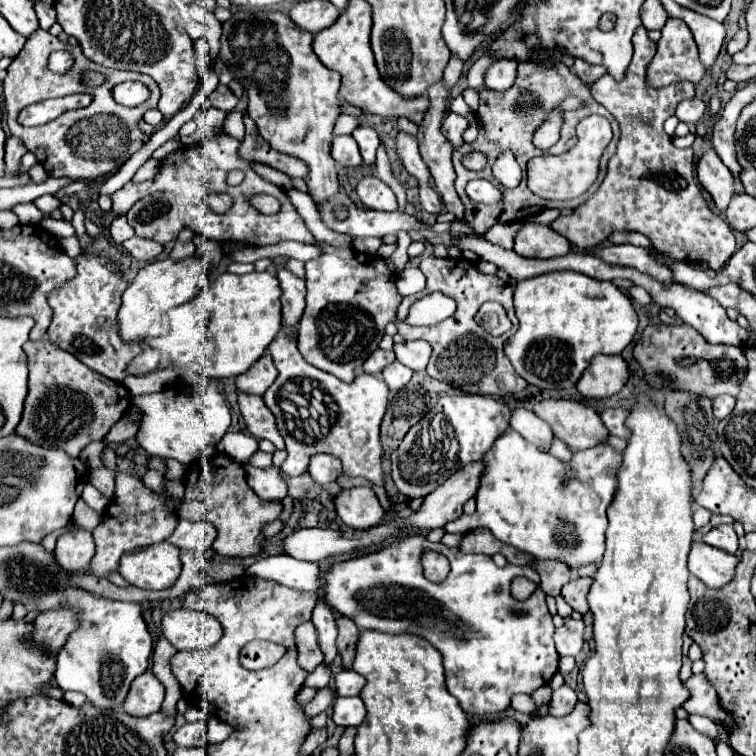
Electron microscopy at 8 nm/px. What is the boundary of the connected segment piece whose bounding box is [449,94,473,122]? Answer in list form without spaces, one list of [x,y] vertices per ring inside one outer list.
[[[459,94],[459,96],[455,96],[455,98],[451,100],[449,108],[451,108],[451,112],[455,112],[455,114],[463,116],[467,122],[473,122],[473,114],[471,114],[471,108],[467,106],[467,102],[463,100],[463,96],[461,96],[461,94]]]

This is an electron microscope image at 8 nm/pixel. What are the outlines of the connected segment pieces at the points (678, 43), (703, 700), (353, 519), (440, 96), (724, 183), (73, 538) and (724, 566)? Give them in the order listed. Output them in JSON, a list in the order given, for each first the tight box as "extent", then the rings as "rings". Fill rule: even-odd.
[{"extent":[647,18,705,88],"rings":[[[669,18],[656,44],[656,54],[647,68],[647,78],[653,88],[663,88],[681,80],[695,84],[703,78],[705,68],[699,62],[691,30],[683,20]]]},{"extent":[683,672,735,732],"rings":[[[703,672],[691,676],[687,680],[687,688],[691,690],[691,698],[687,704],[683,704],[683,708],[689,714],[707,716],[715,724],[721,724],[727,732],[735,726],[733,714],[729,710],[723,710],[723,706],[719,706],[719,702],[721,702],[719,694],[715,692],[715,688],[711,686],[709,678]]]},{"extent":[333,486,383,530],"rings":[[[369,486],[341,490],[333,498],[333,504],[337,516],[355,530],[373,528],[383,516],[383,506],[379,504],[379,498]]]},{"extent":[417,82,463,220],"rings":[[[437,82],[435,86],[431,86],[431,90],[427,94],[431,98],[431,108],[425,114],[425,122],[419,126],[419,134],[417,134],[419,152],[421,152],[421,158],[423,158],[423,162],[427,164],[429,172],[431,172],[431,178],[435,182],[437,192],[443,198],[443,204],[447,206],[449,212],[453,212],[459,220],[463,220],[463,204],[459,202],[459,196],[455,194],[455,188],[453,188],[455,170],[453,170],[453,164],[451,164],[451,144],[445,140],[445,136],[439,130],[441,128],[441,122],[443,122],[443,112],[445,112],[445,102],[449,98],[449,90],[443,86],[443,82]]]},{"extent":[697,150,735,210],"rings":[[[709,150],[699,158],[697,176],[701,186],[713,196],[715,206],[719,210],[725,210],[729,206],[731,196],[735,194],[735,176],[731,174],[731,170],[727,170],[715,150]]]},{"extent":[55,528,95,572],"rings":[[[79,528],[69,530],[57,538],[55,562],[67,572],[85,572],[95,554],[95,544],[91,532]]]},{"extent":[689,542,737,588],"rings":[[[693,542],[689,552],[689,572],[713,588],[719,588],[733,578],[737,562],[737,556],[703,542]]]}]

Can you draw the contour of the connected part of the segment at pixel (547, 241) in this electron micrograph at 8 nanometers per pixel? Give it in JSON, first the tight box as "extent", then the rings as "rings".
{"extent":[513,224,569,258],"rings":[[[523,224],[513,250],[523,258],[557,258],[569,252],[569,242],[561,234],[553,232],[549,226]]]}

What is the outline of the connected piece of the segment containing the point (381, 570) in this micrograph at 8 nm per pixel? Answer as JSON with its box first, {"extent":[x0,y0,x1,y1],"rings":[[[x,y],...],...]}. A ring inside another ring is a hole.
{"extent":[321,532,559,716],"rings":[[[409,532],[397,536],[393,544],[381,546],[377,552],[365,554],[361,558],[351,558],[345,562],[331,564],[321,578],[323,584],[323,602],[337,610],[339,614],[351,618],[359,630],[371,628],[387,634],[419,634],[429,640],[443,656],[447,690],[459,700],[459,706],[467,714],[491,716],[509,708],[513,694],[531,694],[535,688],[547,684],[557,672],[559,654],[553,642],[553,622],[545,604],[545,594],[537,588],[527,600],[515,600],[511,596],[513,578],[523,576],[537,584],[537,572],[531,566],[513,566],[507,564],[499,568],[493,564],[491,556],[483,554],[465,554],[459,548],[449,548],[441,542],[433,544],[423,532]],[[429,548],[441,552],[451,562],[449,576],[435,584],[423,578],[421,570],[421,550]],[[513,608],[521,608],[527,614],[521,618],[511,616]]]}

